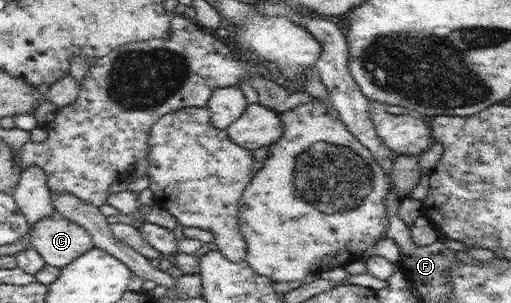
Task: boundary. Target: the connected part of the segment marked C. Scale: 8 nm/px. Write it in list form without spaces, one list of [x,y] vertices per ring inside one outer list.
[[[59,213],[40,219],[29,238],[45,264],[59,269],[93,247],[90,233]]]

